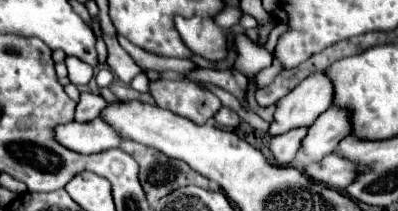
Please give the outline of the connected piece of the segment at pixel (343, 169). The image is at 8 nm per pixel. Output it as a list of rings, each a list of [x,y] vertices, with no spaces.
[[[330,153],[322,161],[310,165],[306,169],[306,175],[316,183],[330,185],[338,191],[344,191],[346,185],[350,185],[350,181],[358,177],[358,169],[354,169],[354,161],[346,161],[344,157]]]

